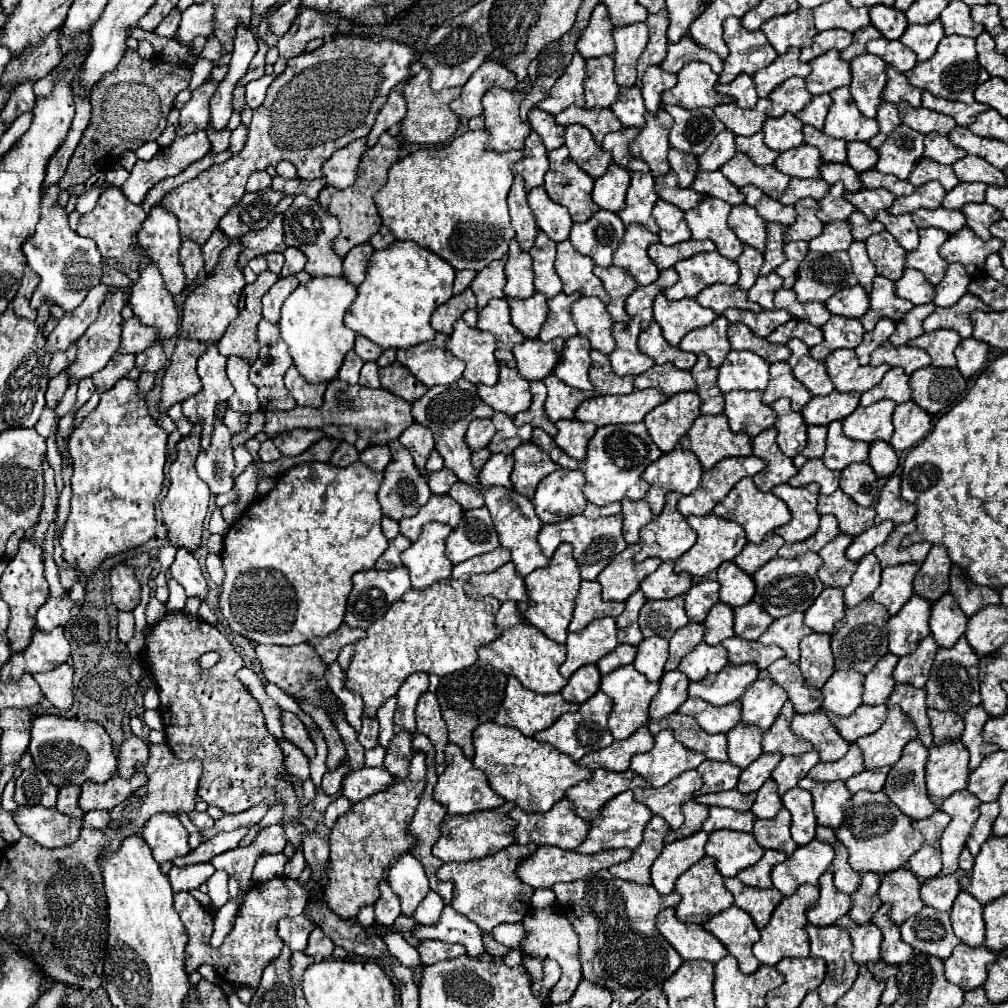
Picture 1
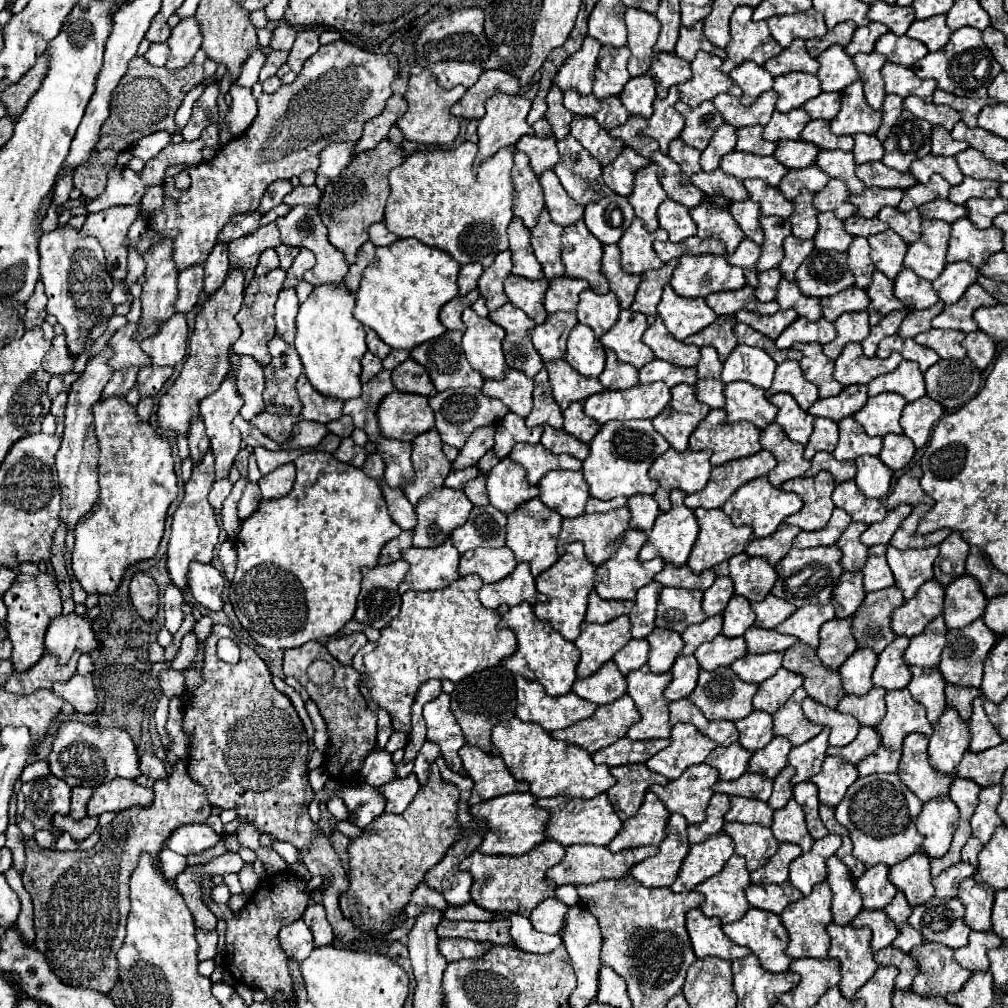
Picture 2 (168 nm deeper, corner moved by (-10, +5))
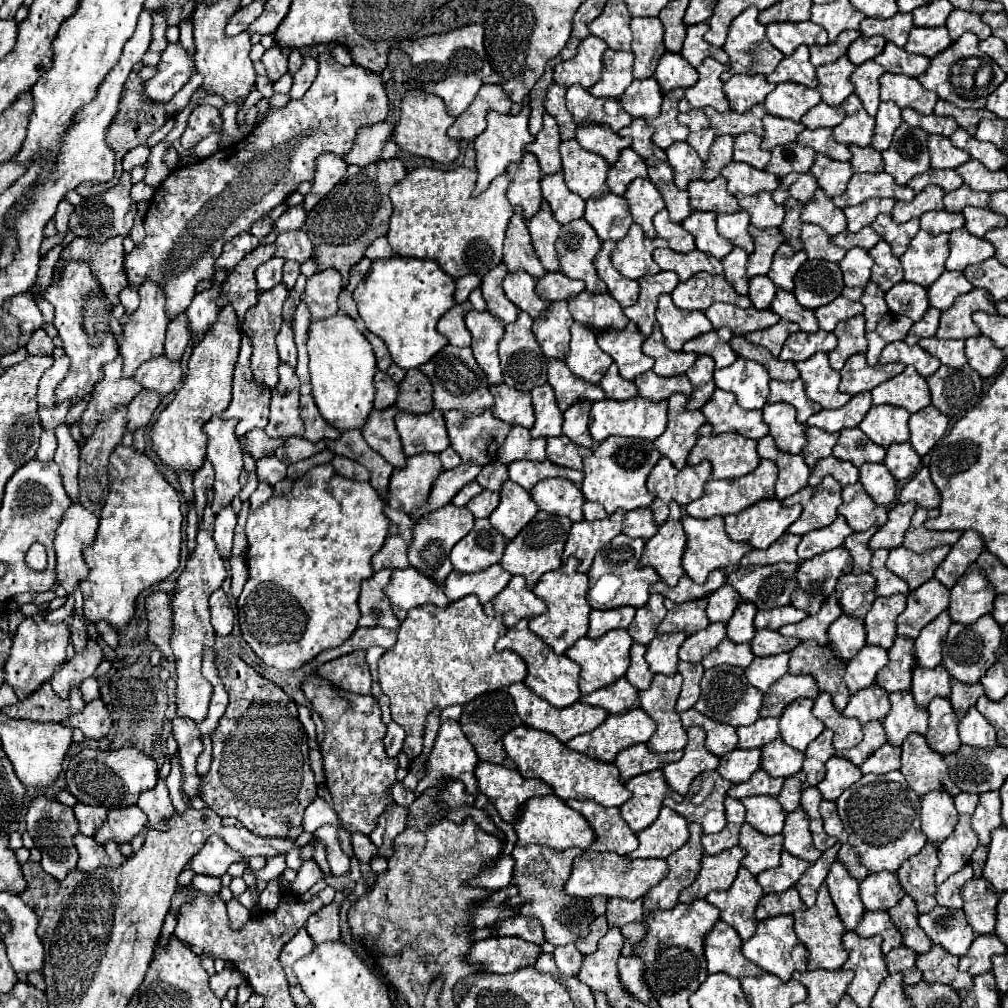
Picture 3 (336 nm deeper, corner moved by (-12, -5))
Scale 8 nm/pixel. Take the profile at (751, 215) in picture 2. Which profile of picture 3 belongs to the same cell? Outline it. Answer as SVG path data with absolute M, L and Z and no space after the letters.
M738 211L738 213L720 213L718 219L718 233L724 235L726 239L730 239L734 245L742 247L746 253L754 251L754 239L748 233L748 225L750 225L750 217L746 215L746 211Z

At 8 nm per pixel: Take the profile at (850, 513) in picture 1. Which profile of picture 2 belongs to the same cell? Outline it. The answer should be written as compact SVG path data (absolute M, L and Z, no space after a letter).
M854 479L838 483L834 493L832 493L832 501L834 501L836 507L848 511L852 521L862 521L866 525L882 521L888 513L880 499L864 497L862 491L856 487Z

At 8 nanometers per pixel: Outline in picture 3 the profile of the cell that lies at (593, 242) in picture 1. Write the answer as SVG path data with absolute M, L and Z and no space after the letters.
M612 193L600 199L588 199L584 219L592 225L600 241L610 239L614 243L618 243L618 239L624 239L626 231L632 225L626 199Z

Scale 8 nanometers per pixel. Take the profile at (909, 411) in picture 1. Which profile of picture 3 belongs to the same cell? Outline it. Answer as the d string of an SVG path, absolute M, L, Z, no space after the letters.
M928 405L910 417L908 427L910 427L910 445L916 449L918 455L926 455L946 433L948 417L942 415L932 405Z

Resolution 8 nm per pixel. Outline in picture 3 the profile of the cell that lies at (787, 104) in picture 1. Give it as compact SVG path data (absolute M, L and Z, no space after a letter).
M780 83L766 97L764 107L774 117L800 121L800 117L820 103L820 91L802 87L800 83Z

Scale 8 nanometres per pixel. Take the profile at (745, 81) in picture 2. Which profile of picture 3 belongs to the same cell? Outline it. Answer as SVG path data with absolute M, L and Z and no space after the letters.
M734 75L724 83L726 97L730 101L730 107L738 113L748 111L756 103L764 103L766 95L776 85L768 83L764 75Z

